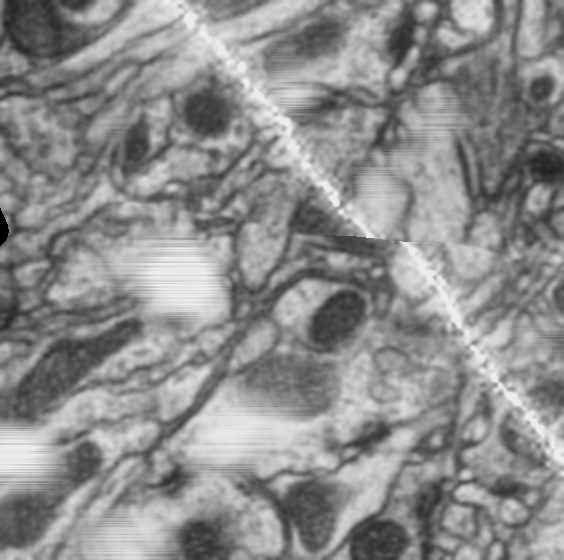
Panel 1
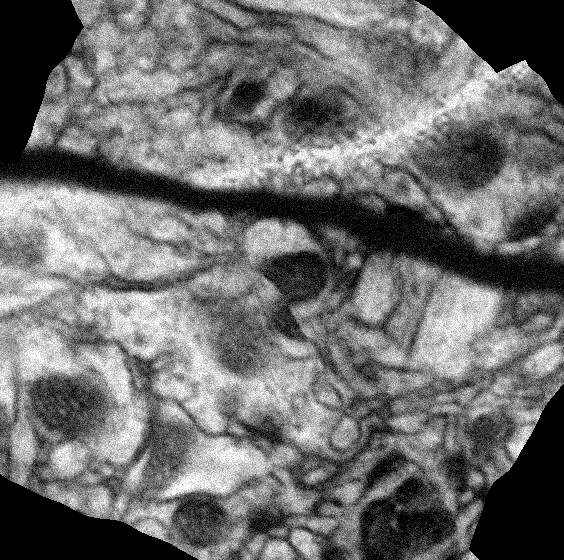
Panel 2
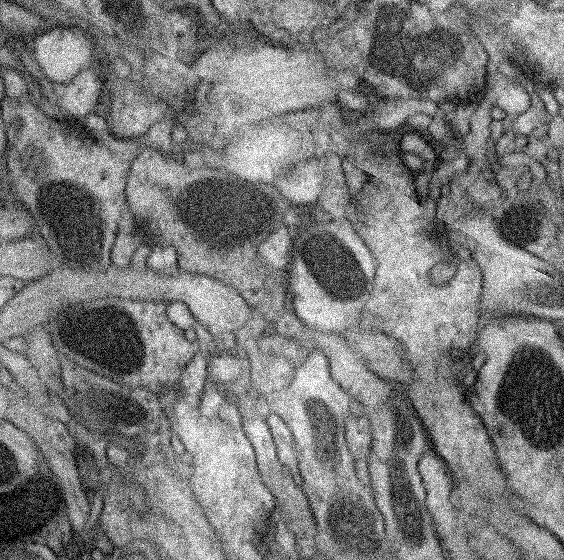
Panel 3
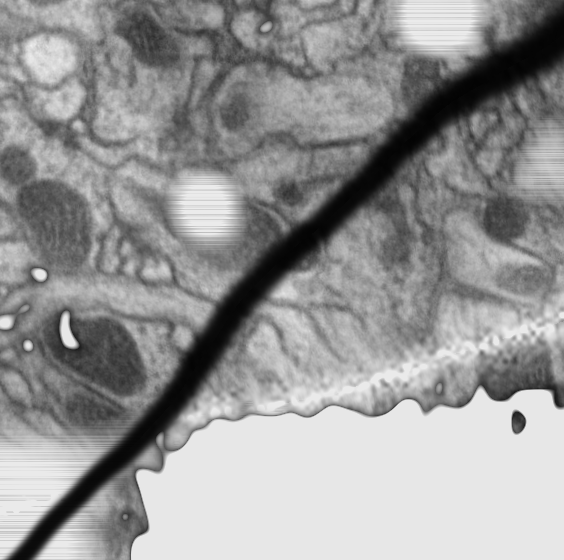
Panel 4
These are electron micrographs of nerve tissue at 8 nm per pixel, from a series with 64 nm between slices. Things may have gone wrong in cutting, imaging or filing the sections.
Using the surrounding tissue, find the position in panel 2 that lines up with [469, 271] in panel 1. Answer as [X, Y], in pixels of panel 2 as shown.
[427, 351]

